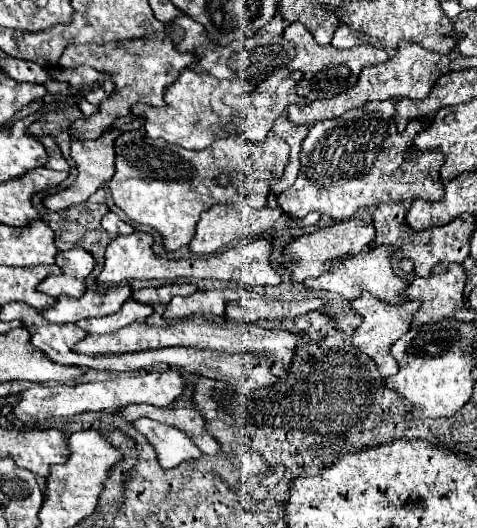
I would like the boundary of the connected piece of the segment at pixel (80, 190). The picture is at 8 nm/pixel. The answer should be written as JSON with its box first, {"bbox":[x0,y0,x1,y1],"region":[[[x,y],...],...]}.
{"bbox":[44,130,122,212],"region":[[[110,130],[110,132],[104,132],[100,138],[94,138],[94,140],[72,140],[72,158],[78,164],[80,174],[78,174],[76,182],[70,188],[66,188],[66,190],[62,190],[58,194],[46,196],[44,206],[48,210],[54,210],[54,212],[64,210],[64,208],[68,208],[72,204],[88,200],[102,184],[106,184],[108,178],[114,176],[114,140],[120,134],[122,134],[122,130]]]}

